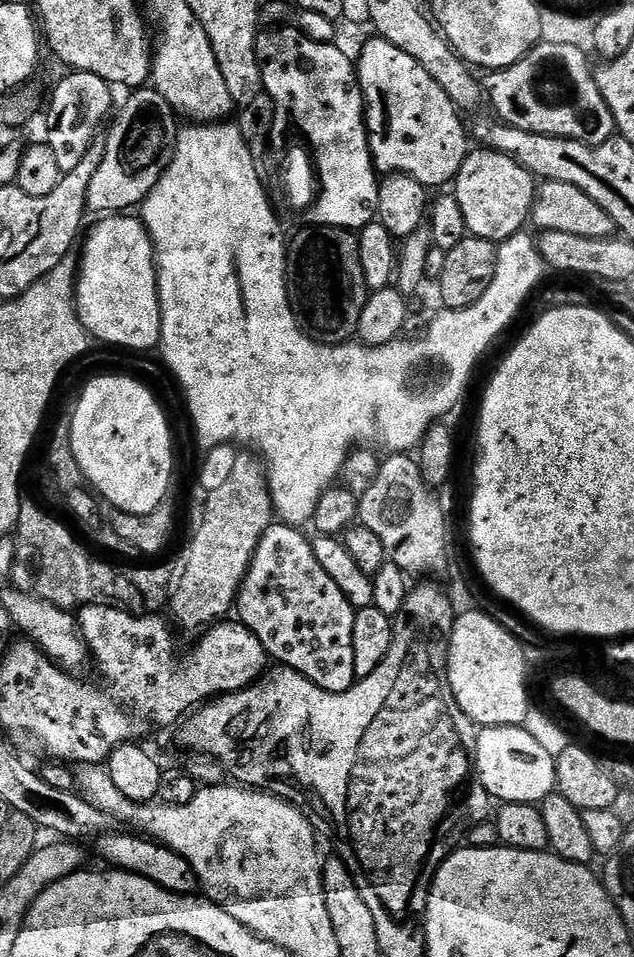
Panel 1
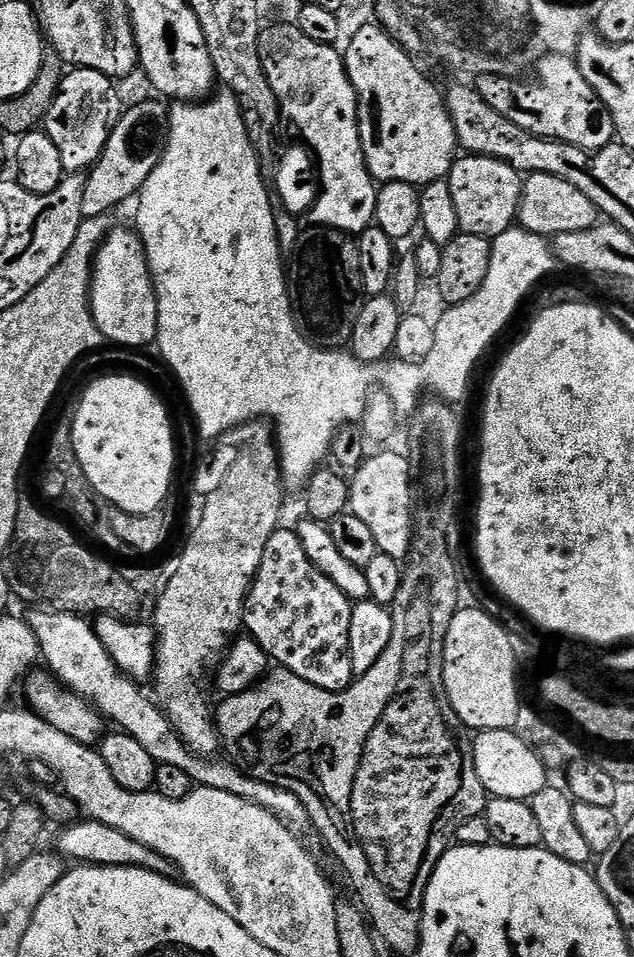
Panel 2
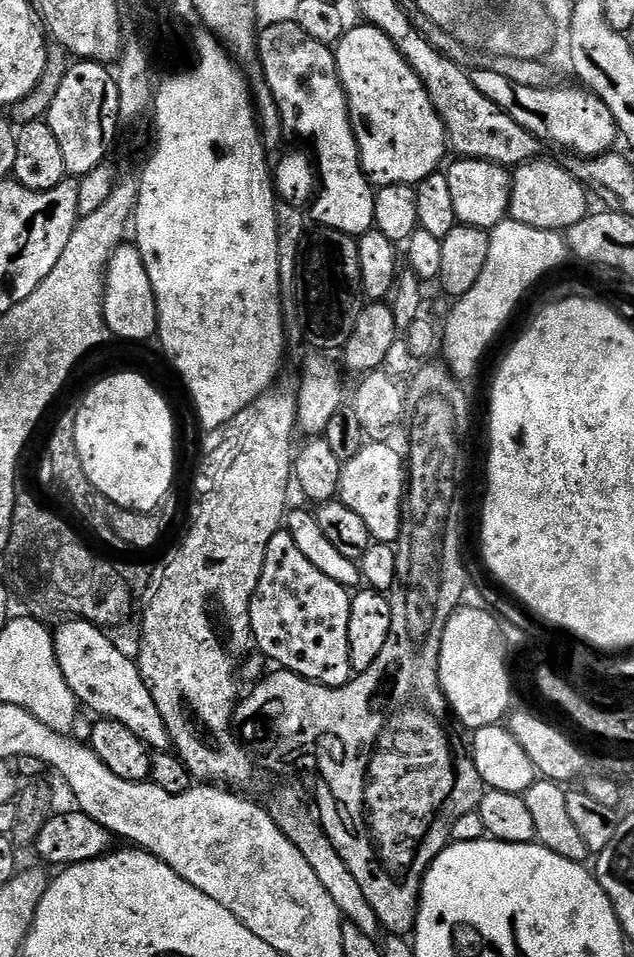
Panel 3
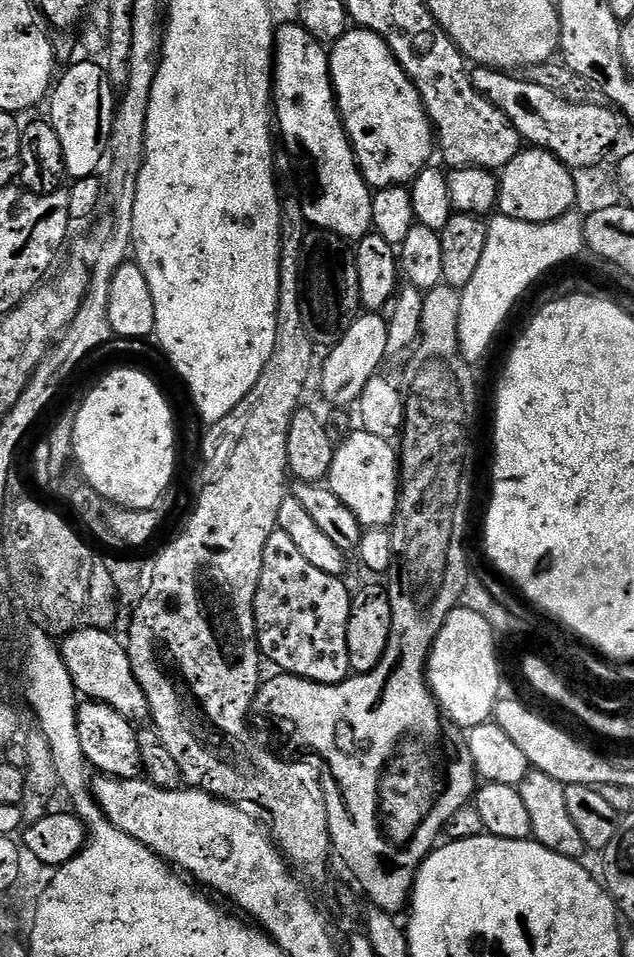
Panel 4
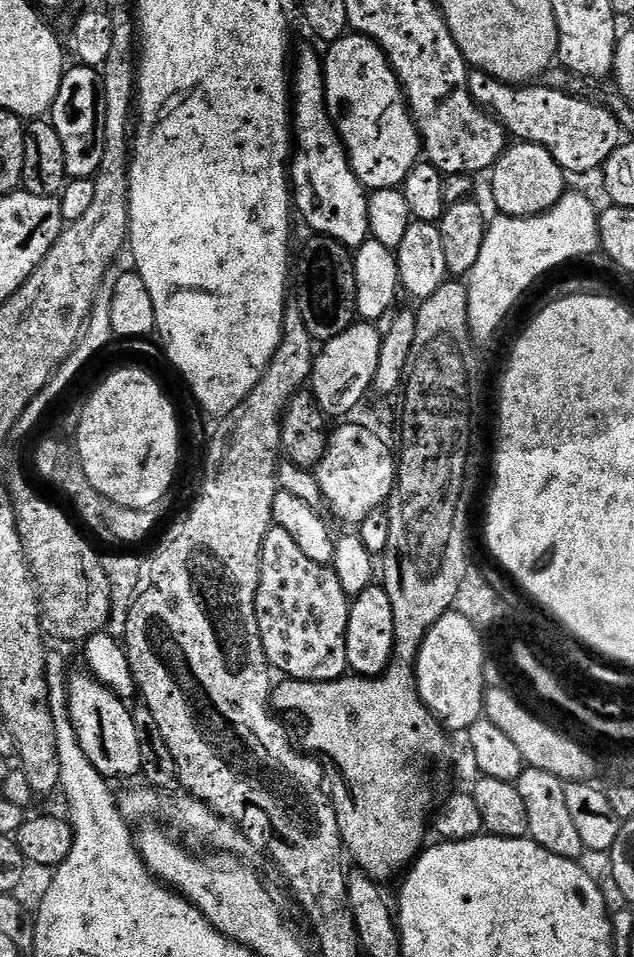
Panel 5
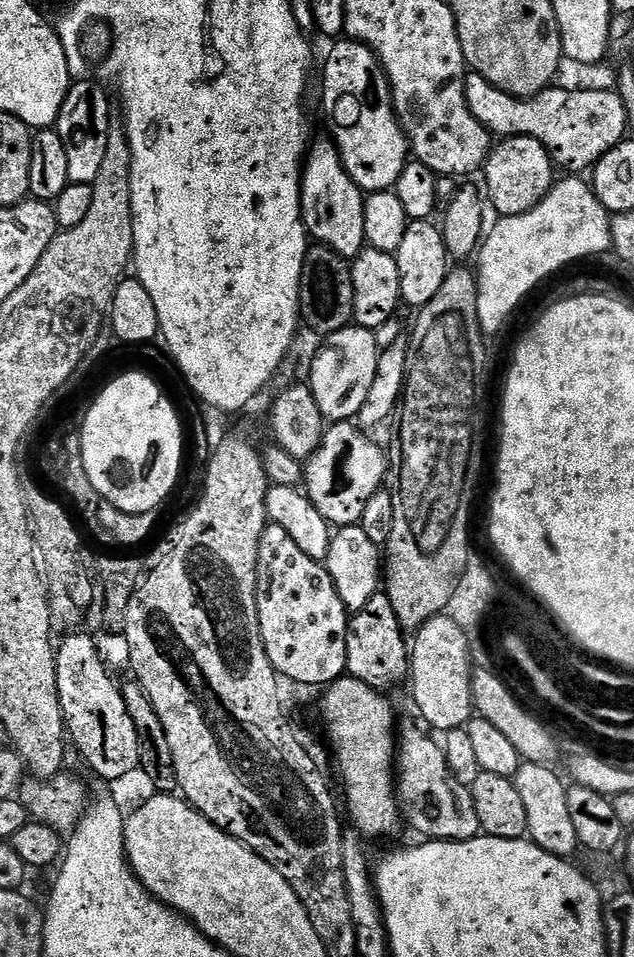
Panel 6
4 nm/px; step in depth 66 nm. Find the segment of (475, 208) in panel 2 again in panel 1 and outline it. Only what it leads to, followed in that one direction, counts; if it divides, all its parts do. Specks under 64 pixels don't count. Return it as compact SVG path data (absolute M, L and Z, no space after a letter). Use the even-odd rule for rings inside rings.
M491 150L469 151L462 170L454 181L454 194L462 206L469 233L483 240L503 242L517 236L529 223L538 187L537 177L532 176L514 158Z

